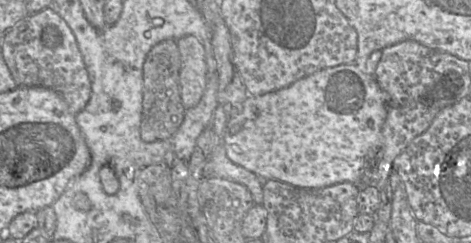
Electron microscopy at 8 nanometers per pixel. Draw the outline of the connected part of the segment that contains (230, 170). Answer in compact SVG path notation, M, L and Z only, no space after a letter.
M220 139L204 167L203 178L221 178L239 183L249 190L255 204L262 205L263 180L253 172L234 164L227 157Z

